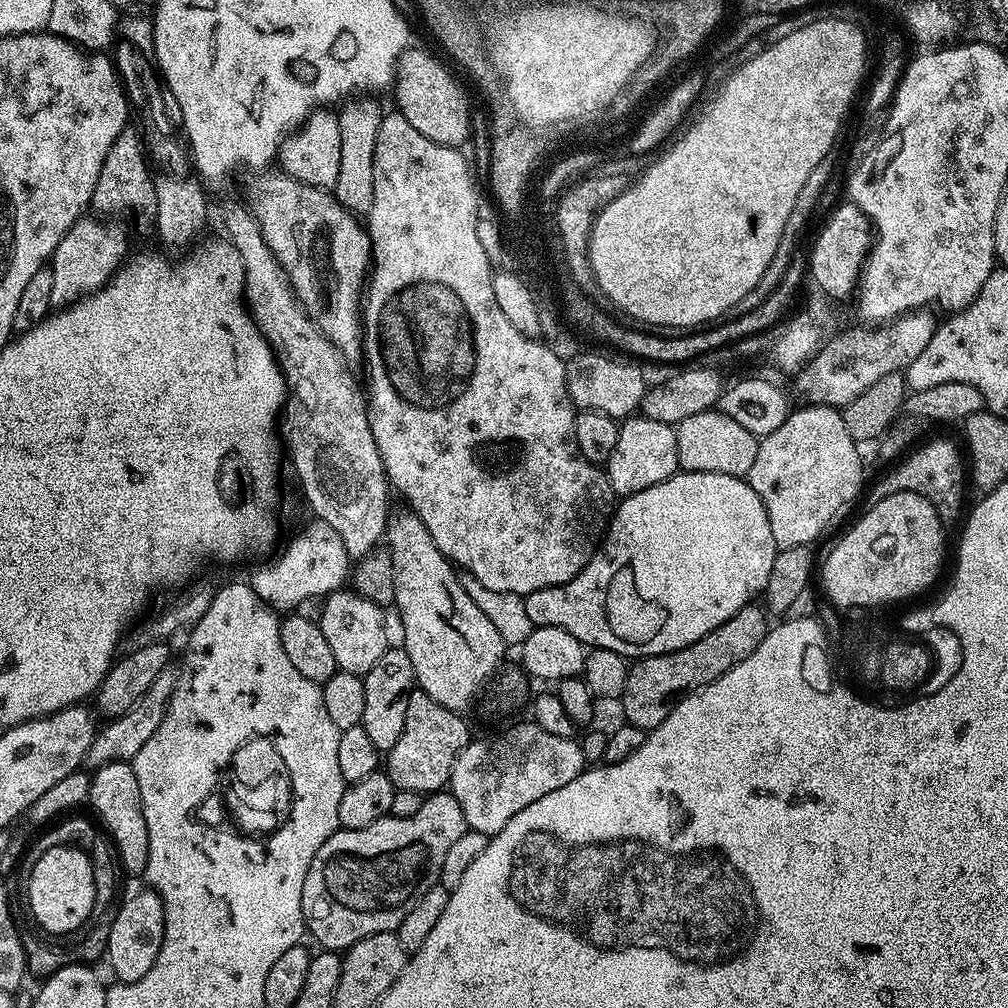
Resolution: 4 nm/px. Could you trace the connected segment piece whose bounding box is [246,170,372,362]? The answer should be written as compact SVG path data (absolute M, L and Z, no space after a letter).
M264 170L248 188L247 207L261 228L266 246L288 276L292 292L321 334L334 344L345 361L359 361L364 350L362 331L362 293L372 263L372 242L363 223L342 207L331 191L295 180L283 170Z

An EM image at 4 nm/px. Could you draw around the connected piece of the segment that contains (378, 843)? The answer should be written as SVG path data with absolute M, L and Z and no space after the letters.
M448 790L425 795L422 807L411 818L394 818L389 814L378 822L370 822L370 826L362 826L362 830L340 828L333 836L326 838L326 842L322 842L318 854L314 854L314 862L310 862L310 870L306 870L306 882L302 882L302 914L307 935L309 937L312 935L320 943L321 949L347 950L354 942L358 942L362 938L370 938L370 934L395 932L396 927L402 922L402 918L406 918L406 914L410 914L414 902L418 902L418 898L422 898L422 894L426 894L426 890L430 890L438 883L442 870L442 858L446 858L451 844L458 838L462 838L462 834L467 831L469 831L469 827L462 814L462 806L458 806L458 802Z

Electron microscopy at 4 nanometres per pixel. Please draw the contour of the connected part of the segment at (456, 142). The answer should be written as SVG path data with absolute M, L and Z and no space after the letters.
M410 46L404 53L401 54L400 60L396 64L396 83L394 85L394 93L396 92L396 104L398 107L399 115L406 118L406 122L410 122L410 126L414 126L414 130L418 130L418 134L422 134L422 138L430 138L430 142L438 142L442 146L450 146L451 148L460 148L468 140L468 135L472 132L472 120L468 117L468 96L460 89L458 81L452 77L452 72L439 60L436 56L431 56L428 52L423 52L422 49L416 46Z

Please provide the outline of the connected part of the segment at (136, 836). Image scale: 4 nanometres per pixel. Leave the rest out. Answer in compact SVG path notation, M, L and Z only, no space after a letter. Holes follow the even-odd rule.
M119 760L95 769L91 773L92 785L88 800L94 811L100 815L102 823L108 827L107 835L114 845L119 866L137 878L143 877L146 858L150 854L150 838L146 834L146 818L142 814L142 798L138 790L138 778L134 778L131 763ZM116 843L116 844L115 844Z

